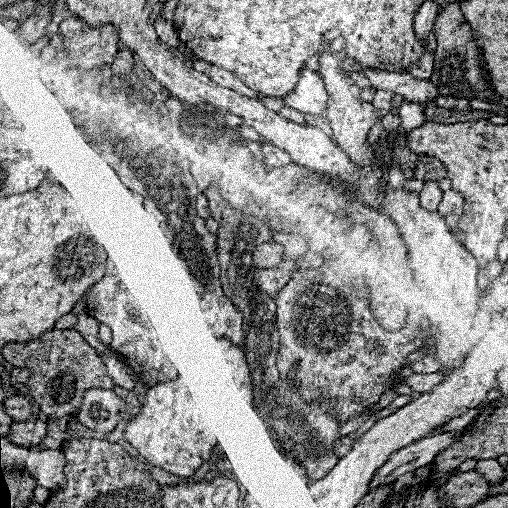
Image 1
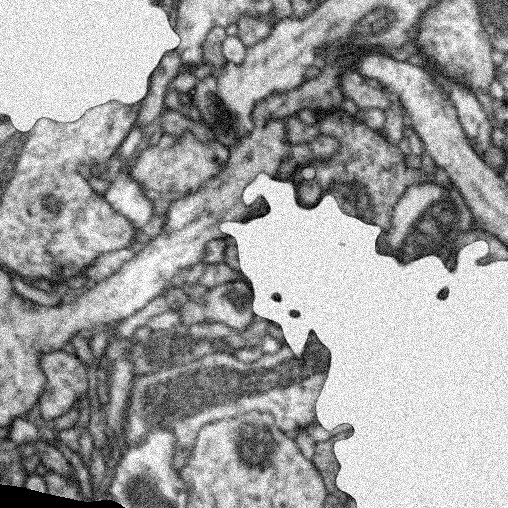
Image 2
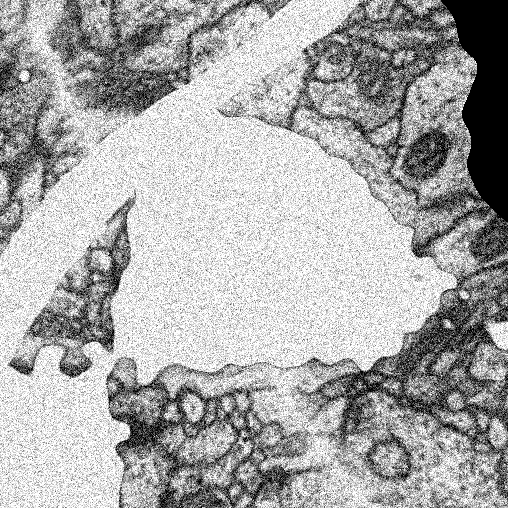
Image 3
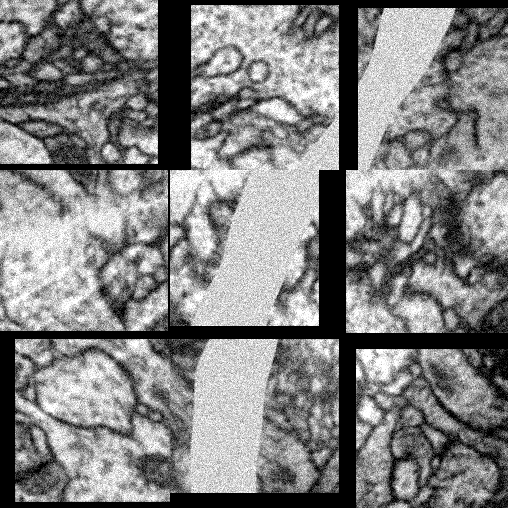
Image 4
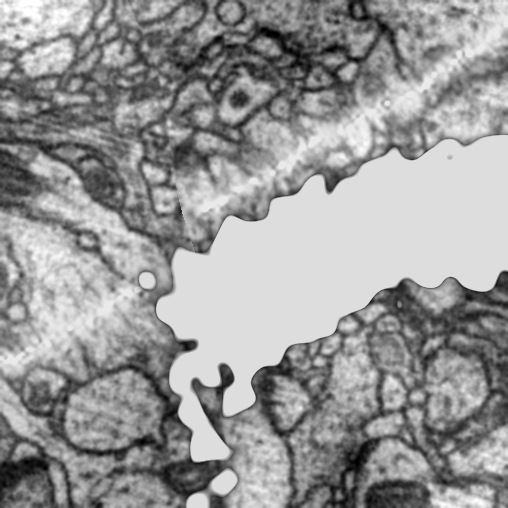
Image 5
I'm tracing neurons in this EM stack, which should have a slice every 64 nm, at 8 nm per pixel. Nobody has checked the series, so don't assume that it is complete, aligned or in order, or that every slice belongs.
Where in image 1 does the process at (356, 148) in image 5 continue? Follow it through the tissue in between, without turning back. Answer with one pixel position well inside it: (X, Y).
(431, 197)

